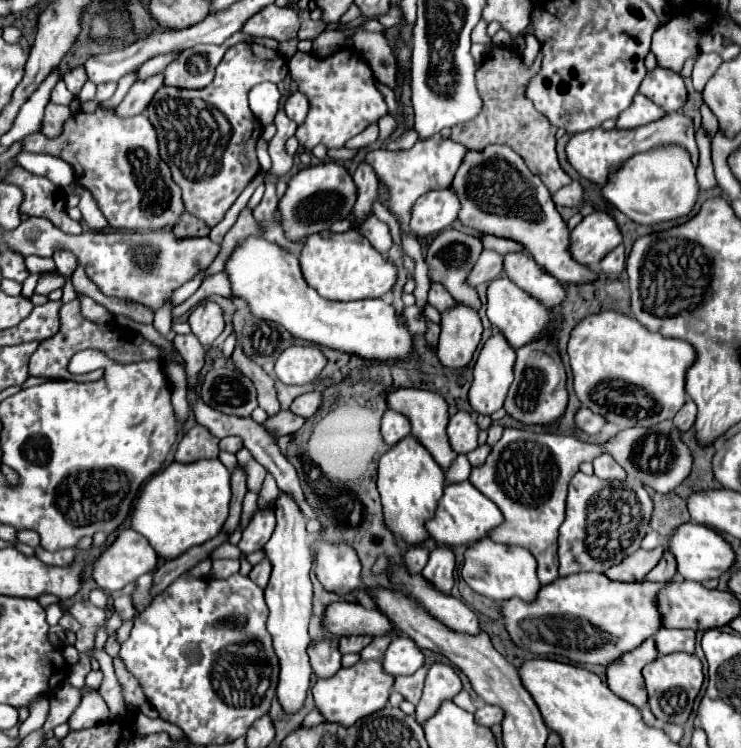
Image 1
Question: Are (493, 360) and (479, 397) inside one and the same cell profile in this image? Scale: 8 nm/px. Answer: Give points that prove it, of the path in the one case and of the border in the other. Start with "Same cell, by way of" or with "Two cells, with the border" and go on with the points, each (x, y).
Same cell, by way of (493, 385)

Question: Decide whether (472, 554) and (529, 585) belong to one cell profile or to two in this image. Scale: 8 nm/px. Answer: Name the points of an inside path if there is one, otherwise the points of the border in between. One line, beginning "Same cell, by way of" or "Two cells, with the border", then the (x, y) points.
Same cell, by way of (480, 556)

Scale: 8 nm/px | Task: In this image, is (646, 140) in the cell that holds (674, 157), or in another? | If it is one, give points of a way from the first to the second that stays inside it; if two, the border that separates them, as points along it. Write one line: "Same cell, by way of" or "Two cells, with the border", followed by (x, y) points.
Two cells, with the border (608, 179), (614, 171), (622, 169), (633, 156), (653, 151), (658, 147), (674, 146), (685, 148), (690, 154), (694, 167), (696, 167)

